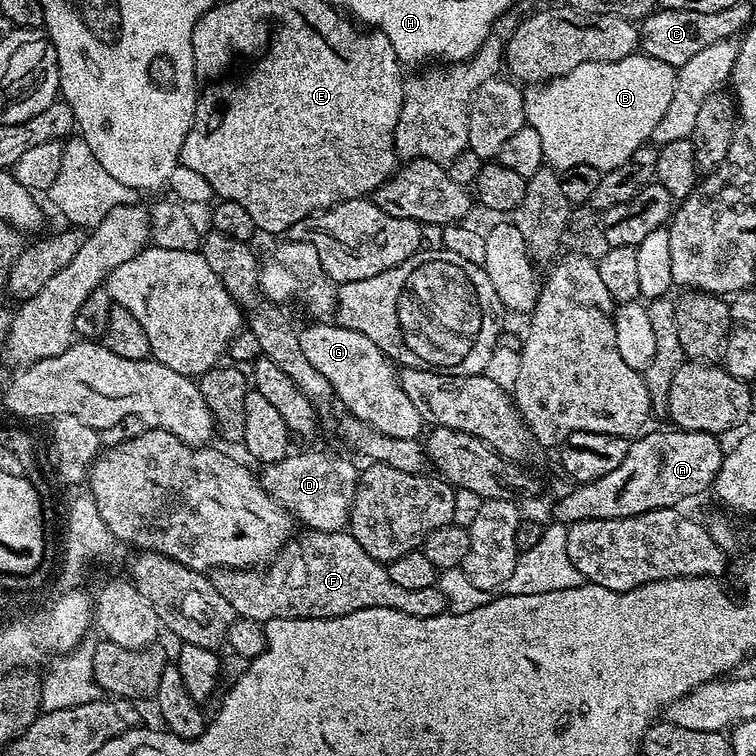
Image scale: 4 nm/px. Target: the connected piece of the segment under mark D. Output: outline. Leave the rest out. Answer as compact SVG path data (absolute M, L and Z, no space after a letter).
M296 452L273 464L263 465L258 479L260 485L268 491L275 500L279 500L293 518L300 520L314 532L343 532L348 526L348 515L354 502L356 483L360 480L360 472L344 456L331 456L328 452Z

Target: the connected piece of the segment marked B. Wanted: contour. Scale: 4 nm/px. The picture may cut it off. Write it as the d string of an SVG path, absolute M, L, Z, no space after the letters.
M633 54L609 64L587 61L565 76L525 87L524 118L527 127L538 130L538 138L542 138L542 154L553 169L594 166L603 174L631 160L637 150L649 143L652 131L658 122L662 122L662 114L666 114L670 107L670 98L674 98L675 81L675 68L643 54Z

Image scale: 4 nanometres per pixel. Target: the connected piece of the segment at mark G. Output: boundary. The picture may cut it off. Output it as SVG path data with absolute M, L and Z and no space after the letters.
M335 322L312 323L316 324L299 329L302 350L311 365L330 382L335 399L340 399L348 412L353 415L357 412L388 412L388 408L400 404L400 396L406 393L400 385L397 369L393 361L366 338L366 334L358 334Z

